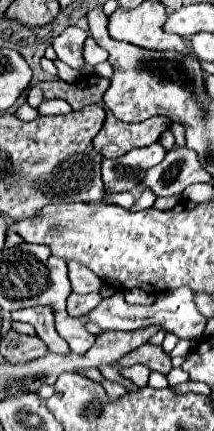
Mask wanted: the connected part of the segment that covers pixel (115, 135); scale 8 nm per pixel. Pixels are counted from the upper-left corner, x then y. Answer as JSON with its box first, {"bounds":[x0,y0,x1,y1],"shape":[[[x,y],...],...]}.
{"bounds":[94,111,170,159],"shape":[[[106,111],[106,123],[94,139],[96,151],[108,159],[116,159],[138,145],[148,145],[148,139],[160,139],[160,135],[168,129],[170,119],[166,117],[150,117],[144,123],[130,125],[118,121],[112,111]]]}

